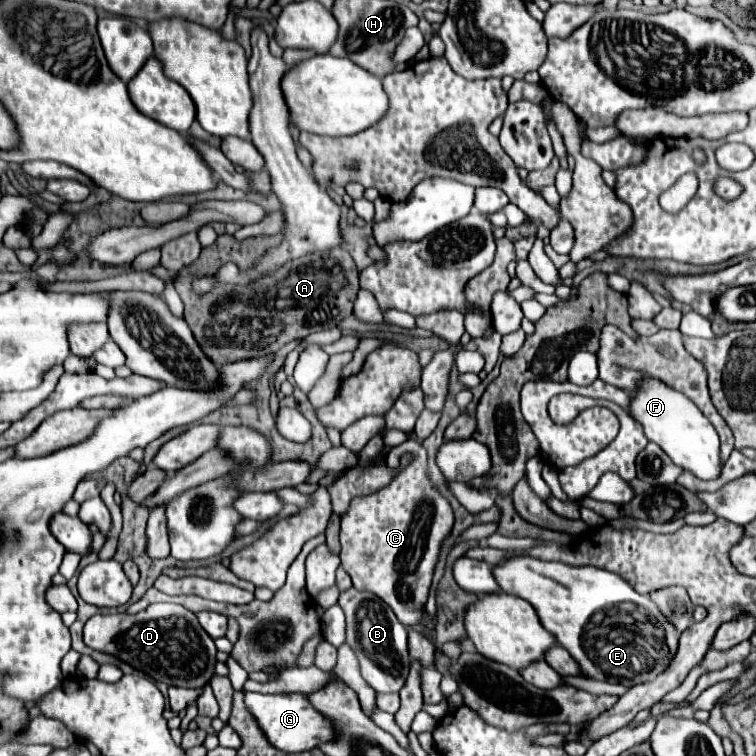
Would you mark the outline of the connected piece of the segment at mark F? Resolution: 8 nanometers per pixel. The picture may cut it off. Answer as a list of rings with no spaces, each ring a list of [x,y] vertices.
[[[645,379],[639,383],[629,403],[629,415],[641,423],[643,433],[649,441],[657,443],[679,467],[691,471],[699,479],[715,479],[721,473],[719,467],[719,435],[709,419],[695,407],[691,399],[675,389],[665,387],[659,379]]]

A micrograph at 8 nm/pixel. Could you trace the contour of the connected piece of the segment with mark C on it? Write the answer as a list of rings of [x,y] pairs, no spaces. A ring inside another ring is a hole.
[[[407,439],[389,453],[387,465],[397,467],[397,461],[405,453],[413,455],[409,467],[401,469],[389,487],[375,495],[353,499],[349,511],[341,517],[341,567],[351,575],[355,589],[381,597],[405,627],[425,625],[435,631],[425,603],[441,541],[453,527],[453,509],[427,477],[427,453],[423,445]]]

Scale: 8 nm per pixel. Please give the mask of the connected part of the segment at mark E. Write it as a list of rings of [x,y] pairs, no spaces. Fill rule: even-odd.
[[[515,555],[515,559],[507,559],[507,563],[499,563],[499,567],[493,567],[493,575],[499,583],[499,589],[509,595],[517,595],[533,605],[541,625],[551,635],[555,635],[555,641],[571,653],[579,667],[583,667],[583,677],[587,679],[633,687],[655,679],[677,653],[675,627],[665,619],[665,615],[647,595],[637,593],[629,583],[625,583],[619,575],[613,575],[611,571],[597,567],[573,567],[559,561],[551,563],[543,559],[531,559],[529,555]]]

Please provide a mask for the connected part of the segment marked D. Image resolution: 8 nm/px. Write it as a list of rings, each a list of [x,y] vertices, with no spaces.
[[[155,603],[135,615],[95,615],[85,623],[83,637],[91,649],[115,655],[147,677],[175,687],[207,685],[217,663],[215,643],[203,631],[195,613],[175,603]]]

